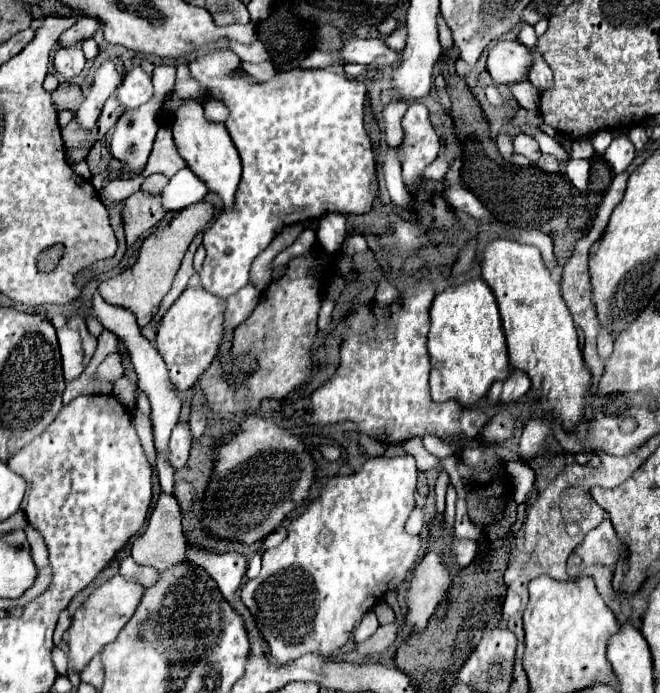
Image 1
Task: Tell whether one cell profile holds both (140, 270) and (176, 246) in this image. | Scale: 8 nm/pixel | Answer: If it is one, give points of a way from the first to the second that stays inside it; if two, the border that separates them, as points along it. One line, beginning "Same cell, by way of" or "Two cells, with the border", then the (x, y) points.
Same cell, by way of (160, 256)

